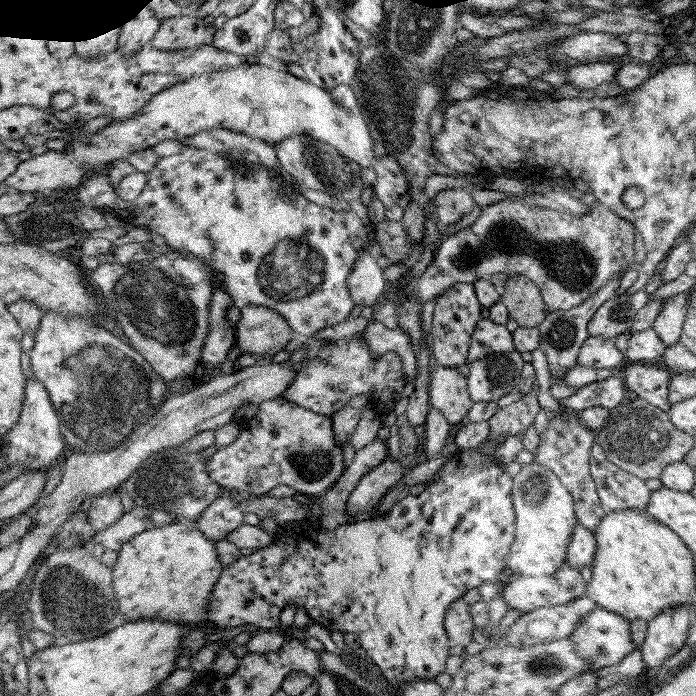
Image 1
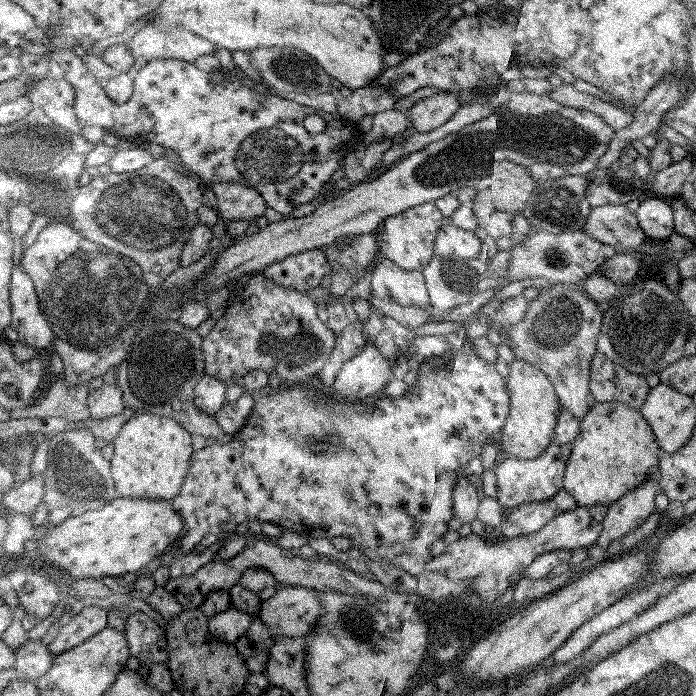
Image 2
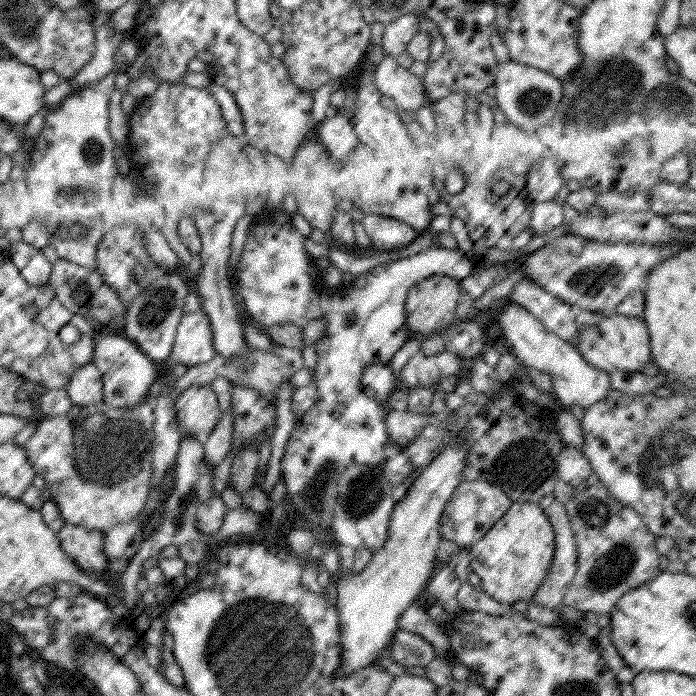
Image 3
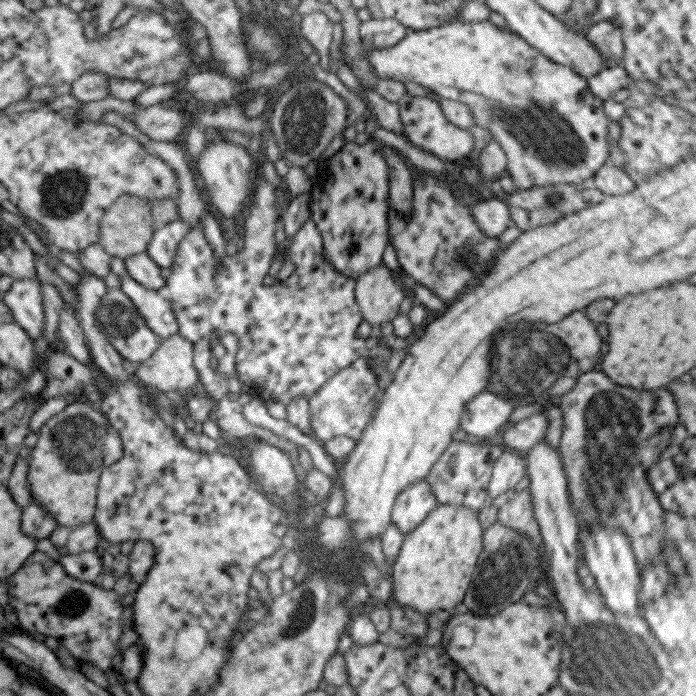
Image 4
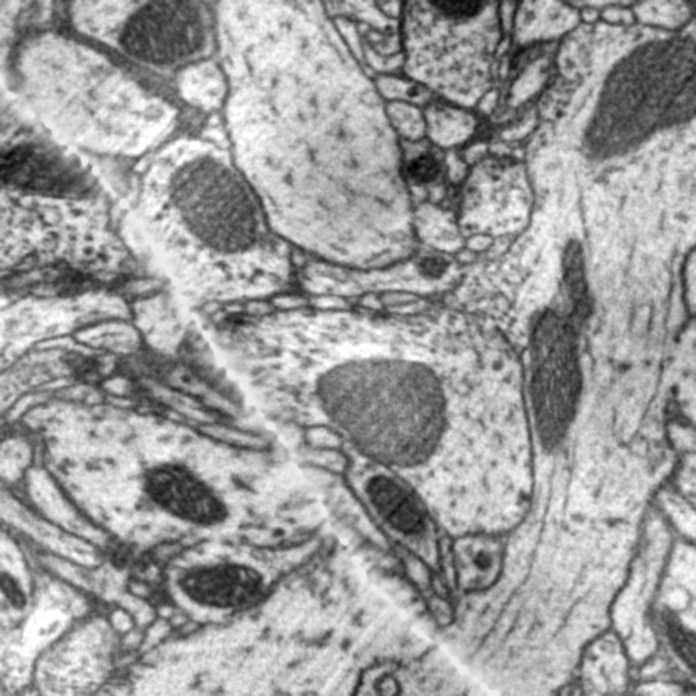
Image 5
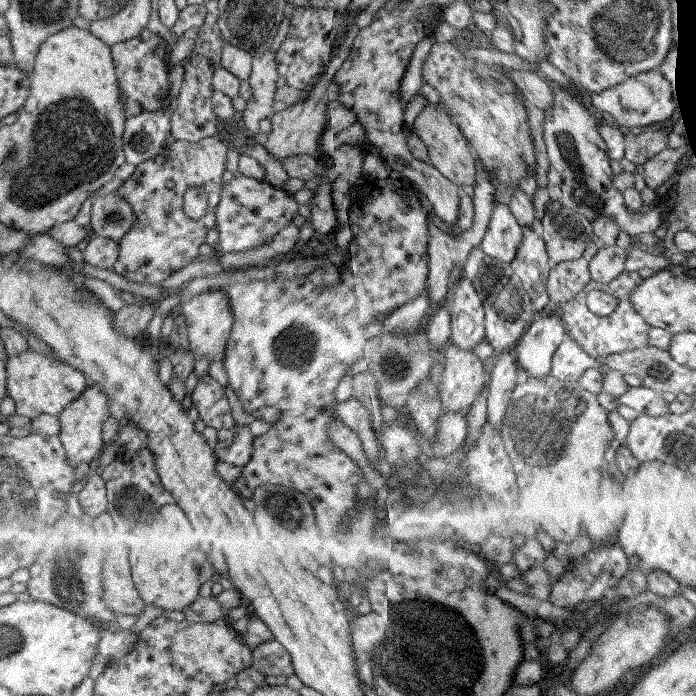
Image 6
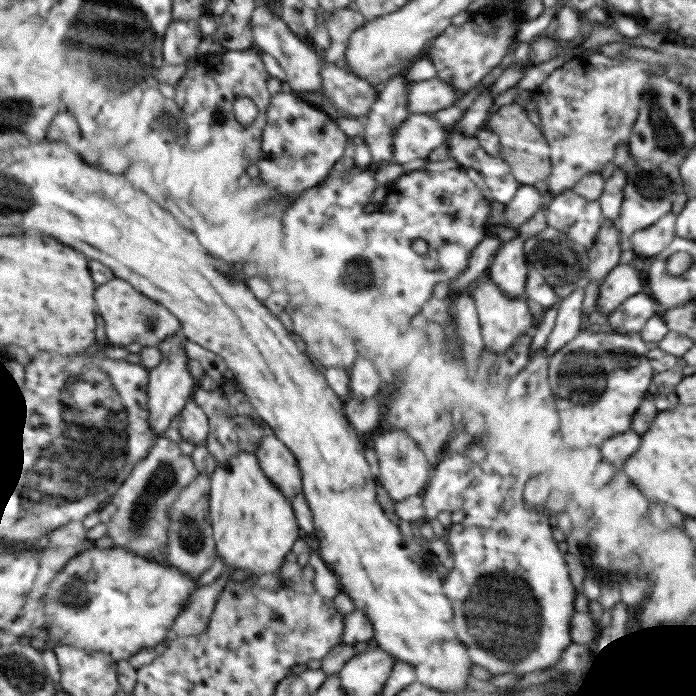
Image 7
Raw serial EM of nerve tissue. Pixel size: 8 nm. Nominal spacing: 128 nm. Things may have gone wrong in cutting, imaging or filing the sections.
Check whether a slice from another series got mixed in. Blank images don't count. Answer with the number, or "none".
5

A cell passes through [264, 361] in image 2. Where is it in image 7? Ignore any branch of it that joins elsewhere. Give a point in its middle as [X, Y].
[327, 341]

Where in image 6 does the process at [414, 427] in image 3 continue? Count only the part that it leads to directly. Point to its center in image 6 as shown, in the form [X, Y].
[240, 453]

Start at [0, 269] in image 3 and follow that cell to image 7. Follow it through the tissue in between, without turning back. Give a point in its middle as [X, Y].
[675, 291]

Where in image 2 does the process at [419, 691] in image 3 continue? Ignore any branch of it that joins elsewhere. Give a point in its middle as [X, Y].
[293, 612]

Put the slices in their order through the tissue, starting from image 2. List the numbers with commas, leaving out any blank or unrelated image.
2, 1, 4, 7, 6, 3

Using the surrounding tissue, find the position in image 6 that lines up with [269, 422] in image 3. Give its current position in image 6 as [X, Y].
[386, 430]

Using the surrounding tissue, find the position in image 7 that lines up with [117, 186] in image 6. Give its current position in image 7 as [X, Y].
[171, 98]

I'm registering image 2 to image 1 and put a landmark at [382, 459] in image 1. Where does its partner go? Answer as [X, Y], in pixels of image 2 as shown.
[359, 357]

